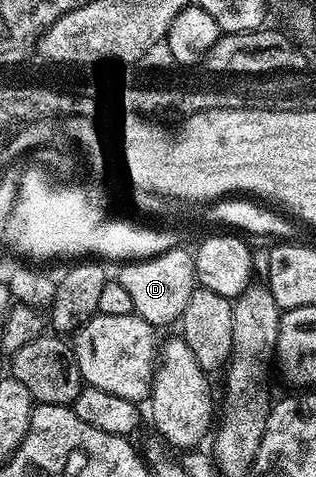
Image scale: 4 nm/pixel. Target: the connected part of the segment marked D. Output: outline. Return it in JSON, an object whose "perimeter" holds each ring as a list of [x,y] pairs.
{"perimeter":[[[179,245],[159,255],[126,261],[119,266],[122,268],[116,275],[116,281],[124,285],[124,289],[128,289],[134,314],[151,323],[156,329],[163,329],[169,323],[177,324],[188,305],[188,297],[192,297],[196,289],[198,274],[194,268],[194,255],[184,248],[185,246]]]}

